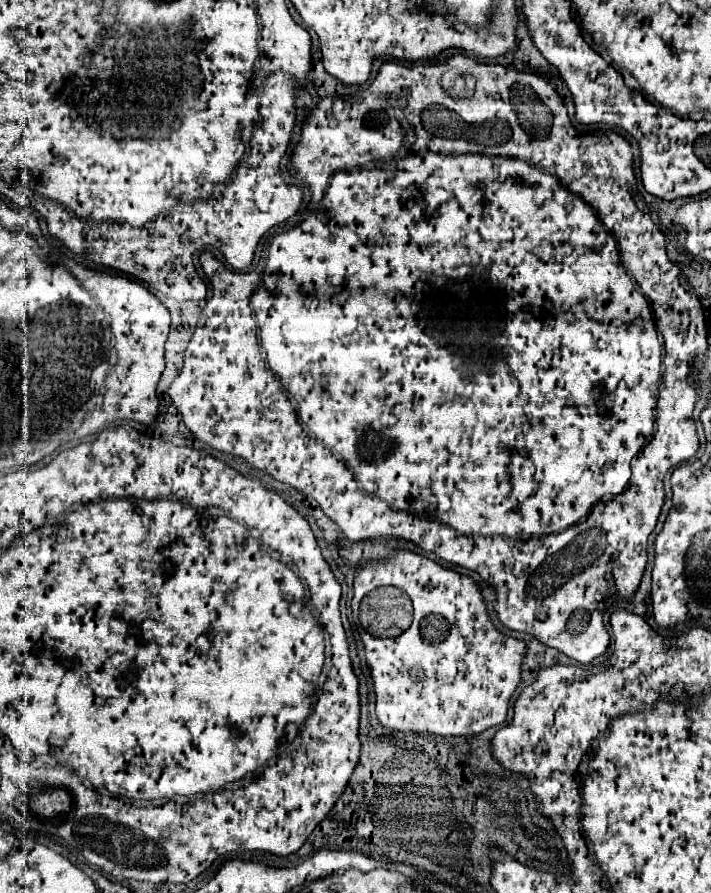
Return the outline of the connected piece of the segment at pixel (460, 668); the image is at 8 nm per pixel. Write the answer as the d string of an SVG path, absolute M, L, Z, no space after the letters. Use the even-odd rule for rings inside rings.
M399 549L385 559L361 561L355 573L351 608L353 621L359 627L365 645L365 657L371 669L371 679L377 695L377 719L383 727L391 731L415 731L415 733L427 731L447 737L447 735L475 735L489 727L505 723L509 701L521 683L525 641L503 635L493 625L485 599L481 595L481 587L469 575L447 569L415 551ZM381 585L393 585L397 589L403 589L413 601L413 623L407 631L403 631L399 637L393 639L377 639L369 635L359 623L359 608L363 597ZM473 657L479 657L477 667L473 667Z

